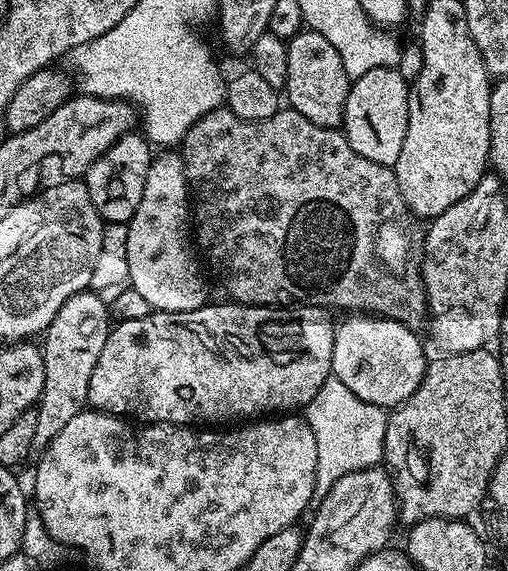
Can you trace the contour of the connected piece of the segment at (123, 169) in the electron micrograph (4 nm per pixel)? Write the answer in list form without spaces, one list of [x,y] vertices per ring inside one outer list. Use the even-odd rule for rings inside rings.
[[[142,134],[122,135],[103,156],[87,170],[87,192],[97,209],[99,218],[108,224],[128,224],[141,205],[141,193],[145,193],[145,177],[153,158],[153,147]]]

